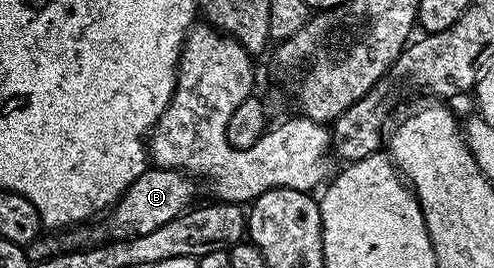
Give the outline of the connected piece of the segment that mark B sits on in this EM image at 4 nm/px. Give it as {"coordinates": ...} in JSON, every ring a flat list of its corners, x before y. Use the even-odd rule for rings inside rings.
{"coordinates":[[146,168,113,203,107,214,109,226,113,230,118,230,121,233,118,235,121,236,155,232,155,228,163,228,167,220,175,220,175,216,185,213,194,205,196,185,198,186,198,183,190,175,182,174,180,170]]}

